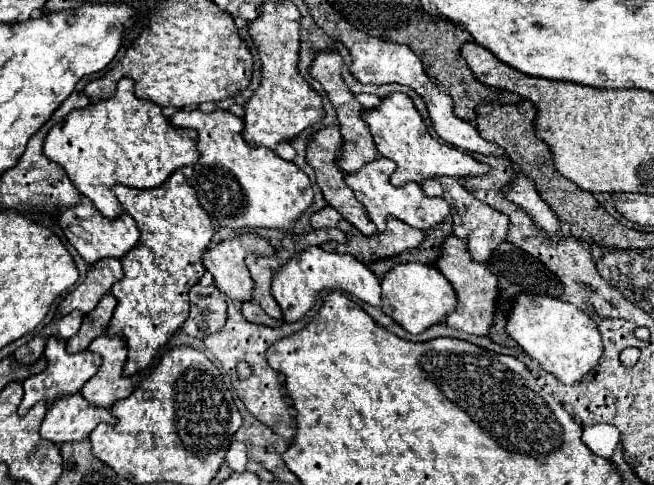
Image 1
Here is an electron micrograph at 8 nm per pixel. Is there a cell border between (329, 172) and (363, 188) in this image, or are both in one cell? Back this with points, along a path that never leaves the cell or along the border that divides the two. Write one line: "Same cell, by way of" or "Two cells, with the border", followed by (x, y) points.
Two cells, with the border (344, 173), (346, 184), (351, 188), (354, 196), (364, 205), (370, 220), (376, 225), (377, 231)

